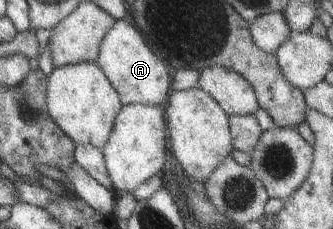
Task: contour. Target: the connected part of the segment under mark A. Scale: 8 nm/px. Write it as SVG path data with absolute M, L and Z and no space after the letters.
M126 18L118 19L105 32L97 46L94 63L104 72L122 105L138 103L162 106L172 91L170 66L148 48L140 32L134 26L126 24Z

